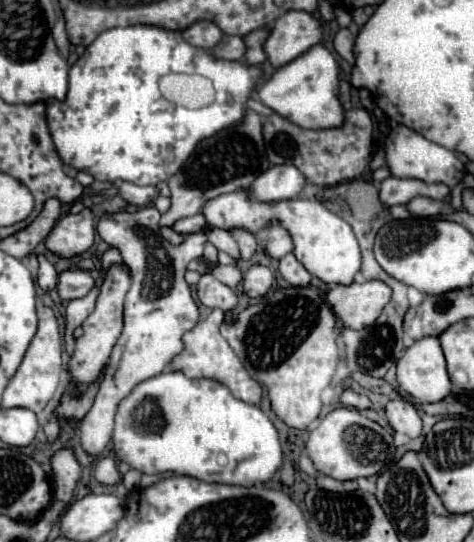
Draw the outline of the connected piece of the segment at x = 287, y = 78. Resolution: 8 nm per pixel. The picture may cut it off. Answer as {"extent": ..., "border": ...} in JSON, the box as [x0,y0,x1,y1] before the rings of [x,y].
{"extent":[257,45,343,129],"border":[[[313,45],[295,61],[275,69],[257,89],[257,97],[263,105],[303,129],[329,129],[339,127],[339,121],[343,121],[343,107],[337,99],[337,61],[321,45]]]}

